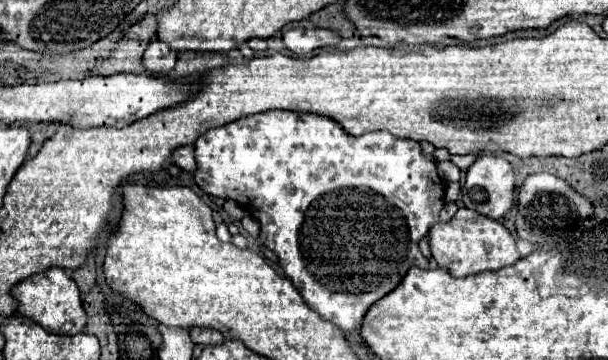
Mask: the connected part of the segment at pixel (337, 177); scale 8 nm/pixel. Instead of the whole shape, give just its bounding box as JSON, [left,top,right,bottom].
[195,111,445,339]

